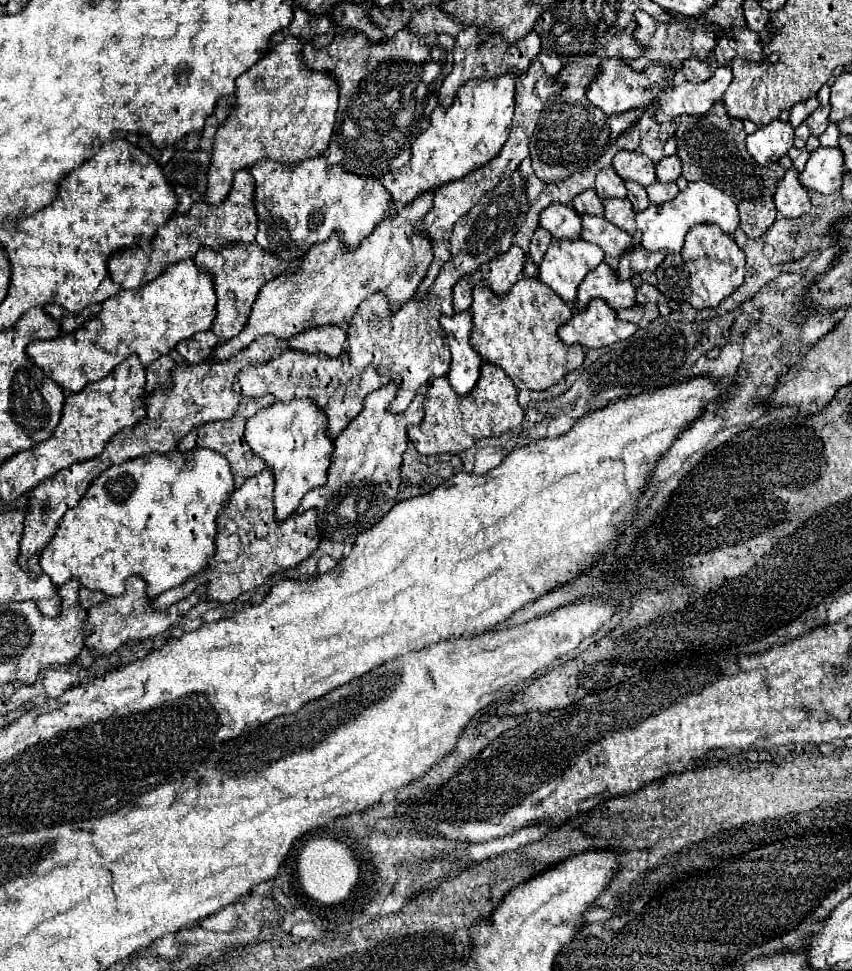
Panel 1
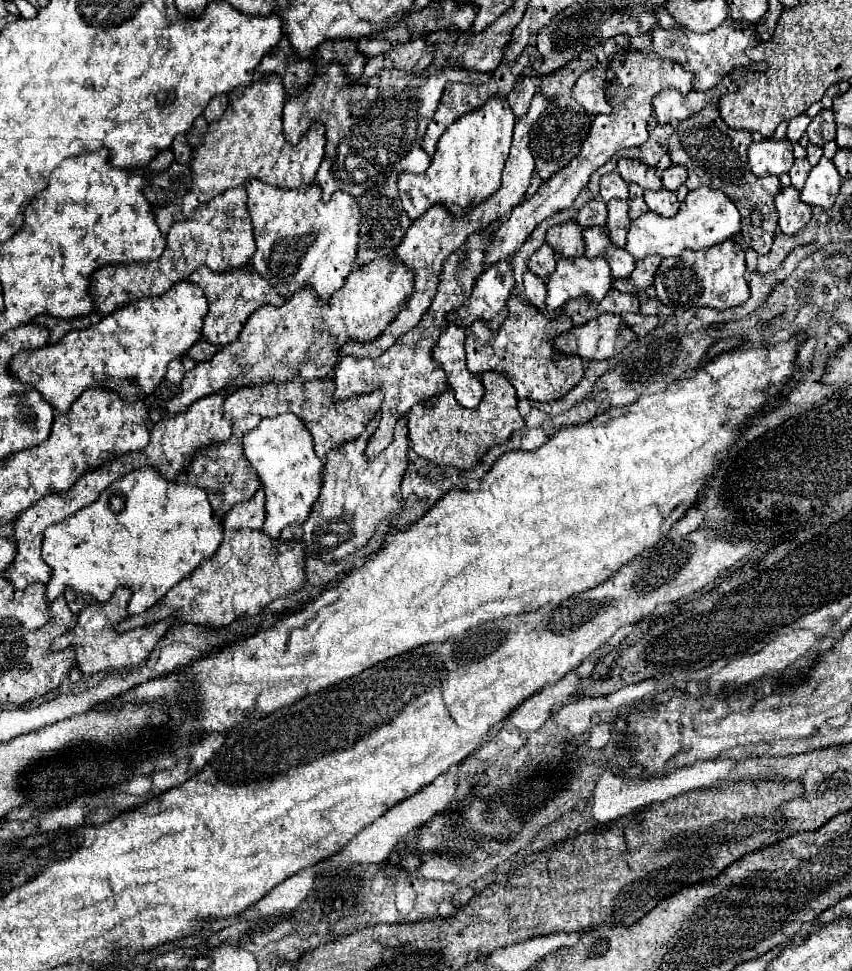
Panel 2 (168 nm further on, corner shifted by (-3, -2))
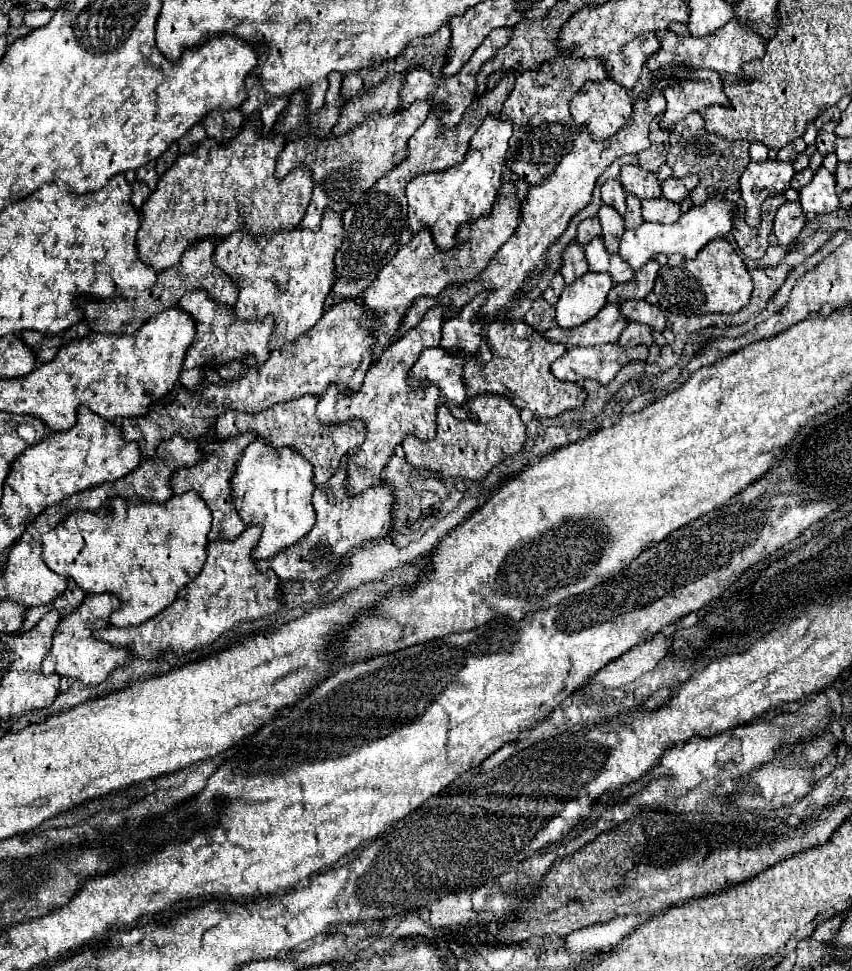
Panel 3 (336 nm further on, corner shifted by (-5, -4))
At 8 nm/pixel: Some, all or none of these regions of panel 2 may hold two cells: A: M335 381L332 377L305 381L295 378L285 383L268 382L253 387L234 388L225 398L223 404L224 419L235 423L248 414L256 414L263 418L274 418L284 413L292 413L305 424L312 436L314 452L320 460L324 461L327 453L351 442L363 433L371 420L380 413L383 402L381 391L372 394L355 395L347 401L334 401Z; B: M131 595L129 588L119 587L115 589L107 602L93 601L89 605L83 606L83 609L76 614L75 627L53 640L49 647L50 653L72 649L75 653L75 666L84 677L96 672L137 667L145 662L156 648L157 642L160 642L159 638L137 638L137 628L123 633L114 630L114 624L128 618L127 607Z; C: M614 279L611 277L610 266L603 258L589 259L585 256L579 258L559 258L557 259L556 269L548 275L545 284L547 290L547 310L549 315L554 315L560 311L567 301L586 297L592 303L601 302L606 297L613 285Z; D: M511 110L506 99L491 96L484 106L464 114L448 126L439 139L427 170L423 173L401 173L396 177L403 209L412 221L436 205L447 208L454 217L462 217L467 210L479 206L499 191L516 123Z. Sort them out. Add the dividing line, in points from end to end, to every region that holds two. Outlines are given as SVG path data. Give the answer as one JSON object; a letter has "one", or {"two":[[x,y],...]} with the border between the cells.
{"A":"one","B":"one","C":"one","D":"one"}

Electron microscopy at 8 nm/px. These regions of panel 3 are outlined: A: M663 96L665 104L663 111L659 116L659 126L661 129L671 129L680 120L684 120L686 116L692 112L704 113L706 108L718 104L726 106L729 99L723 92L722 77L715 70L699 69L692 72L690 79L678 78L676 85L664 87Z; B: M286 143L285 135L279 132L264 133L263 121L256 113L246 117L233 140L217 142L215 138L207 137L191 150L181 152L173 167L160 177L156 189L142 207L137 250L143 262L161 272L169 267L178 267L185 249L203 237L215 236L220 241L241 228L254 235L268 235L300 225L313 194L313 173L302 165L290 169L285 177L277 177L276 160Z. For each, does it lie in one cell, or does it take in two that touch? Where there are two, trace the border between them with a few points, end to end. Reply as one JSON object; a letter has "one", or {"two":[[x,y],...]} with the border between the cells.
{"A":"one","B":"one"}

